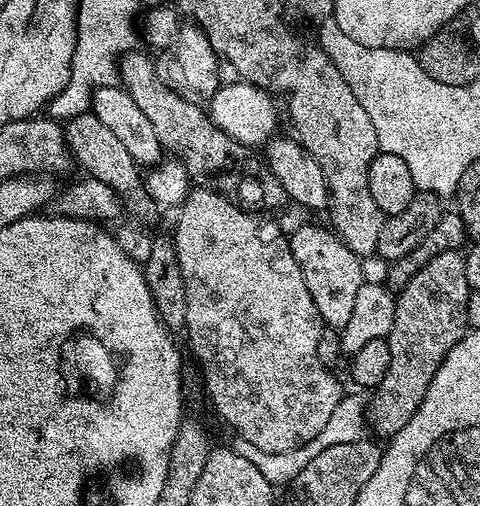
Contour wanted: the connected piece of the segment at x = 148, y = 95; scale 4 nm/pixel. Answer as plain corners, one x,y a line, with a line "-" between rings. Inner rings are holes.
130,50
120,57
119,80
136,106
151,120
154,134
164,149
169,148
185,165
186,172
197,182
209,182
212,176
221,176
234,168
241,172
233,180
233,192
236,203
246,210
253,210
261,204
277,204
283,200
281,182
275,176
266,161
259,155
249,156
245,160
246,145
238,143
218,128
209,119
206,109
200,103
185,100
172,88
163,86
162,77
153,69
143,53
-
162,84
162,88
161,88
-
237,195
237,196
236,196

